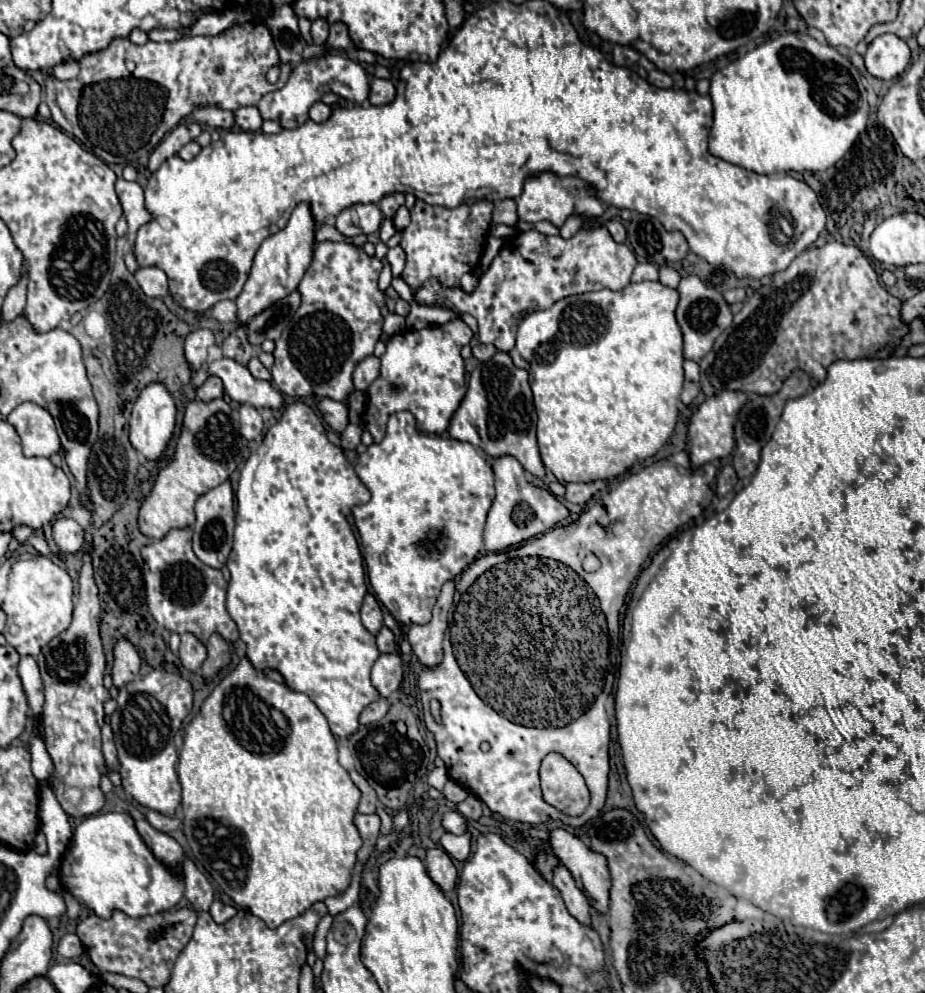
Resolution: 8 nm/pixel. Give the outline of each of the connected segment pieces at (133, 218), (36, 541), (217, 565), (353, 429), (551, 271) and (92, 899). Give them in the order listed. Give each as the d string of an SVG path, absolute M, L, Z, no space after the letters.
M126 179L116 181L116 193L120 199L120 205L124 209L124 217L128 221L128 241L130 251L126 253L126 267L134 273L138 269L136 257L134 257L134 237L138 235L138 229L146 225L146 221L154 221L154 215L146 209L144 203L144 189L138 183L130 183Z
M32 535L28 541L26 541L28 545L32 545L32 547L36 547L36 551L40 553L40 555L52 555L52 549L48 547L48 543L46 543L46 539L44 537L40 537L40 535Z
M226 481L210 489L196 501L196 523L192 525L192 547L196 557L214 569L222 569L232 549L232 533L234 533L234 493L230 481Z
M348 425L346 431L340 435L344 449L356 449L362 443L362 427L360 425Z
M598 227L598 229L592 229L592 231L580 229L568 241L562 239L562 237L548 237L548 235L542 235L538 231L526 231L526 233L520 233L518 237L510 239L510 243L506 243L502 247L498 257L492 261L490 269L480 277L478 287L474 289L474 293L468 295L462 289L442 289L436 281L428 281L416 293L416 301L420 305L450 307L450 309L456 309L456 311L462 311L462 313L470 313L478 321L480 343L484 343L484 345L492 343L500 351L510 351L514 347L514 339L516 339L514 325L518 325L518 321L526 313L532 313L532 311L538 311L538 309L548 309L552 303L556 303L558 299L564 299L568 295L578 295L578 293L598 291L598 289L614 289L614 291L622 289L630 283L630 275L634 271L634 265L636 265L634 253L626 245L618 245L610 237L606 227Z
M126 813L92 815L92 817L86 817L76 827L70 847L60 863L60 881L68 885L72 895L82 905L86 905L90 911L94 911L96 915L100 915L104 919L108 919L114 909L120 909L120 911L128 913L130 917L152 915L152 913L166 911L166 909L174 907L184 897L182 873L178 875L176 871L166 869L166 865L162 865L162 861L158 861L158 857L154 857L154 853L150 853L150 849L142 841L140 833L136 831L134 819Z

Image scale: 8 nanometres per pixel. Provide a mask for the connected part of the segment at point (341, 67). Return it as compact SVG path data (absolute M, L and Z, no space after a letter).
M324 55L324 57L316 57L316 59L308 59L304 63L300 63L298 67L292 69L288 83L274 91L274 93L266 93L260 103L260 115L262 119L274 119L280 121L284 129L296 129L298 125L302 125L302 121L310 119L310 109L314 103L318 103L322 99L322 95L326 93L336 93L342 99L350 99L356 105L362 105L368 97L370 97L370 81L366 71L354 63L350 57L344 55Z

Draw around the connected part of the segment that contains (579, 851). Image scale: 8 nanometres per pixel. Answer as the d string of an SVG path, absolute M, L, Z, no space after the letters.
M554 829L550 837L554 855L570 871L580 871L580 885L592 899L592 907L598 913L608 913L610 905L610 871L606 857L590 851L578 837L564 829Z

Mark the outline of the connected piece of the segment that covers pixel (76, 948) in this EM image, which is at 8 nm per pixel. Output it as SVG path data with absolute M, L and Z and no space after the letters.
M66 933L60 943L58 943L58 953L66 959L76 959L84 953L84 947L82 947L82 941L76 933Z

